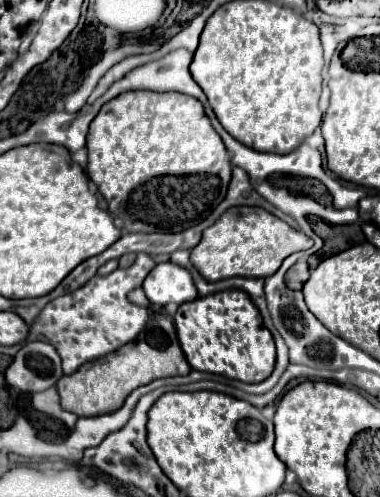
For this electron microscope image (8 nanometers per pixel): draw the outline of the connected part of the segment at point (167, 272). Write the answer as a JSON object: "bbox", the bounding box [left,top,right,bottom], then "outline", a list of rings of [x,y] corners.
{"bbox":[143,263,197,305],"outline":[[[159,263],[143,283],[145,295],[153,305],[181,305],[185,301],[197,299],[197,289],[191,273],[175,263]]]}

